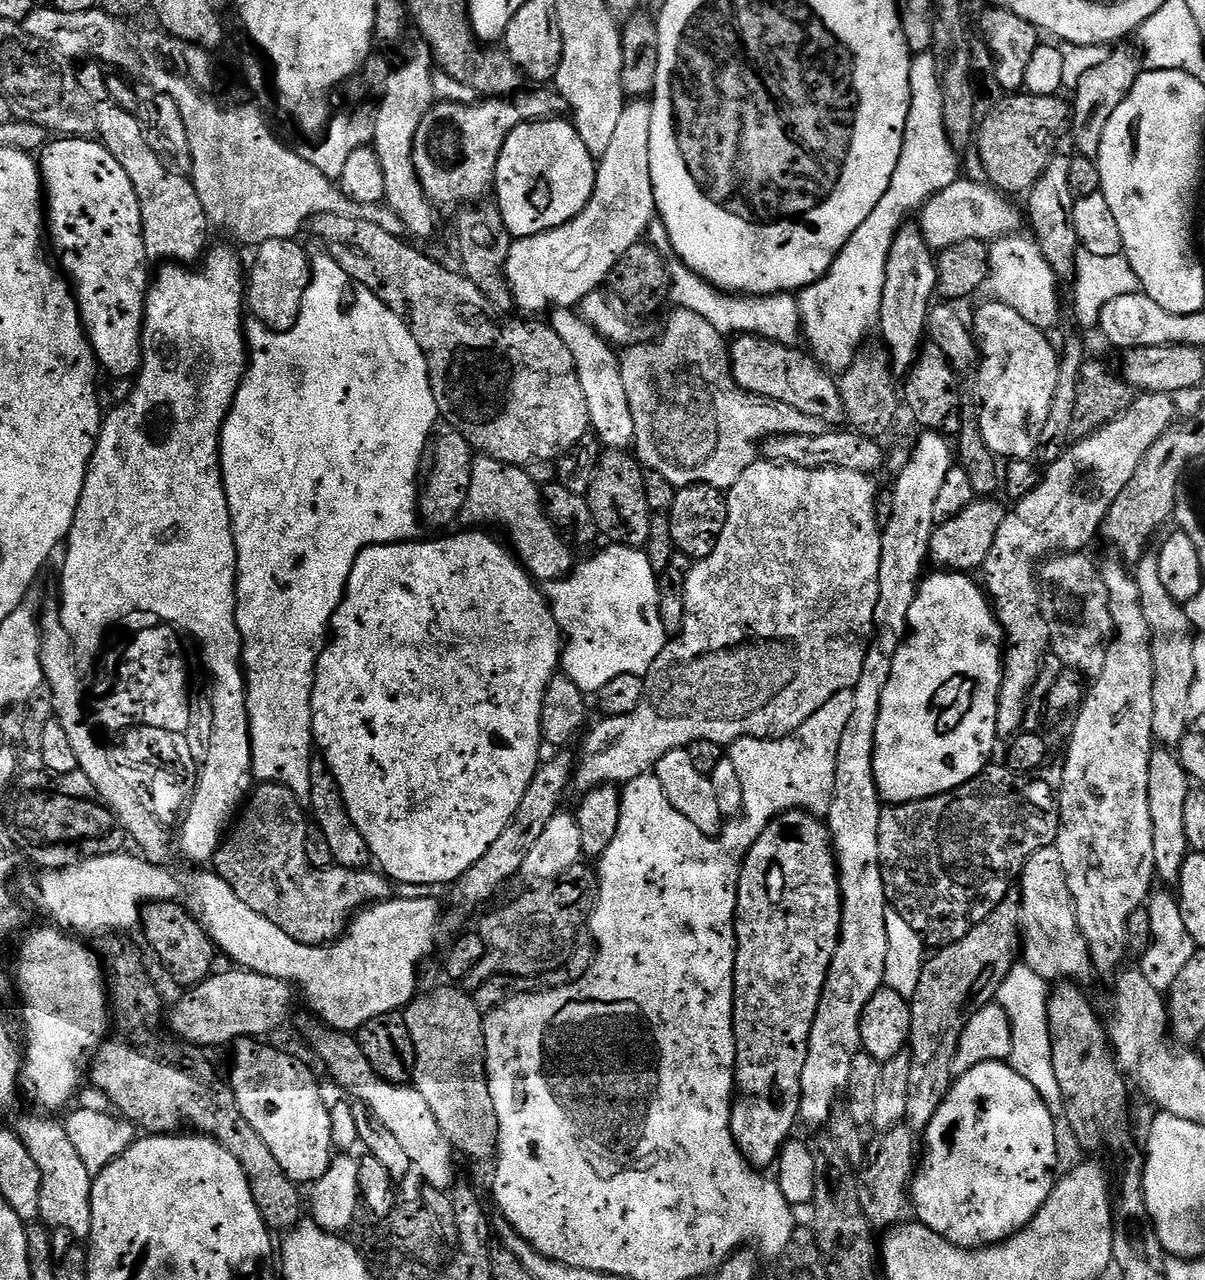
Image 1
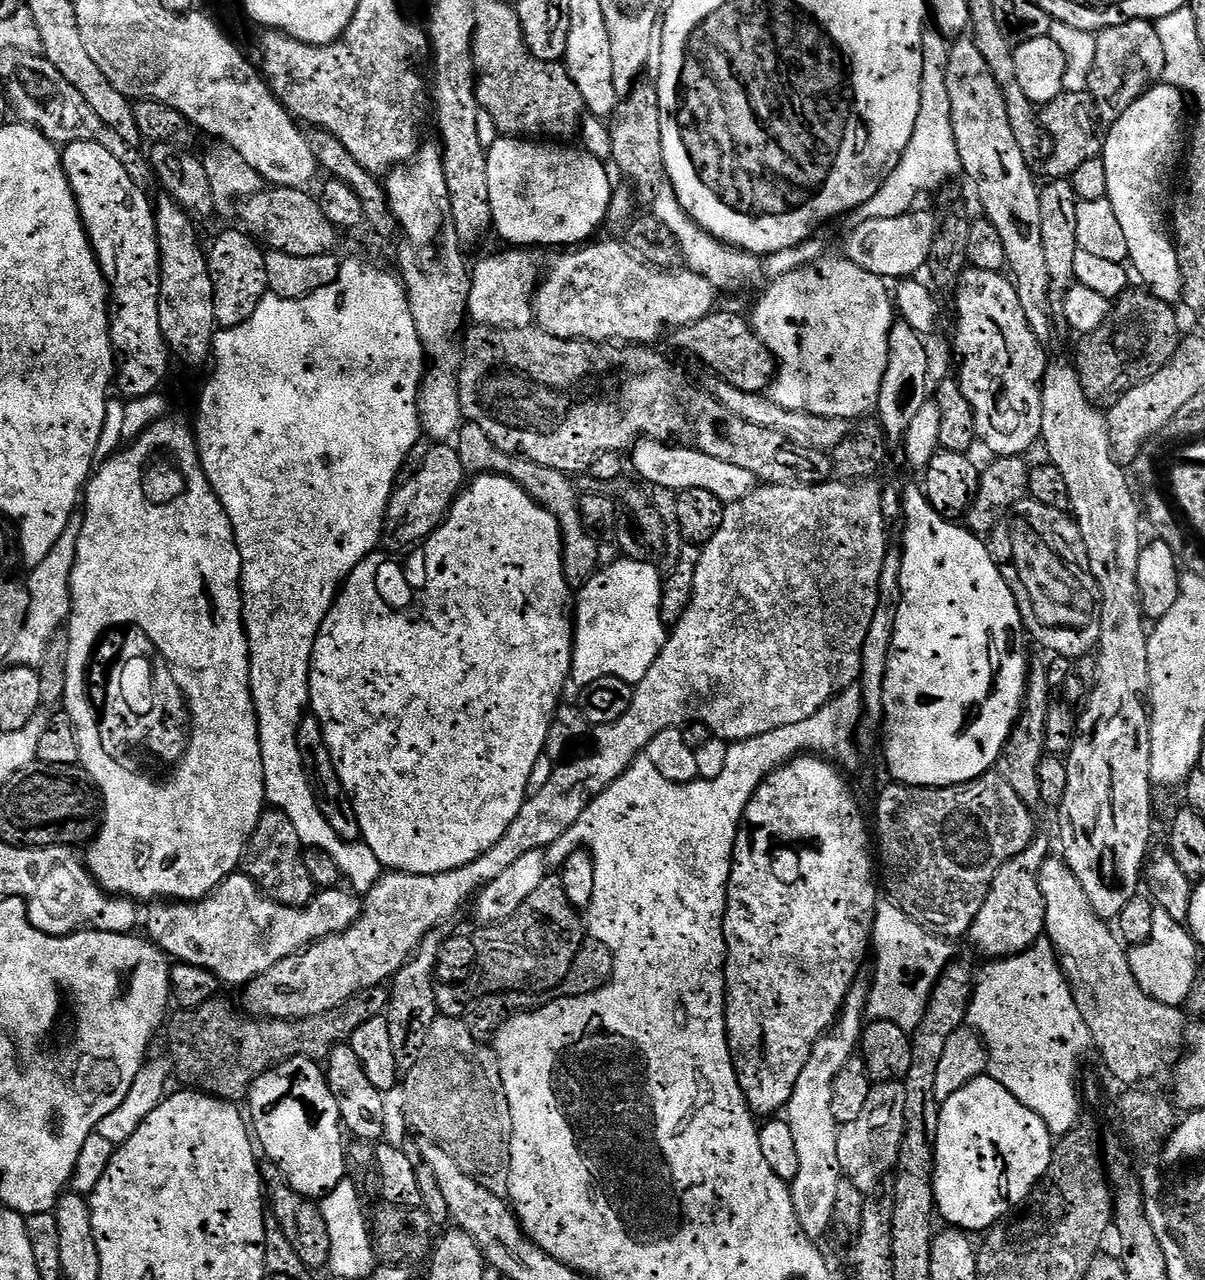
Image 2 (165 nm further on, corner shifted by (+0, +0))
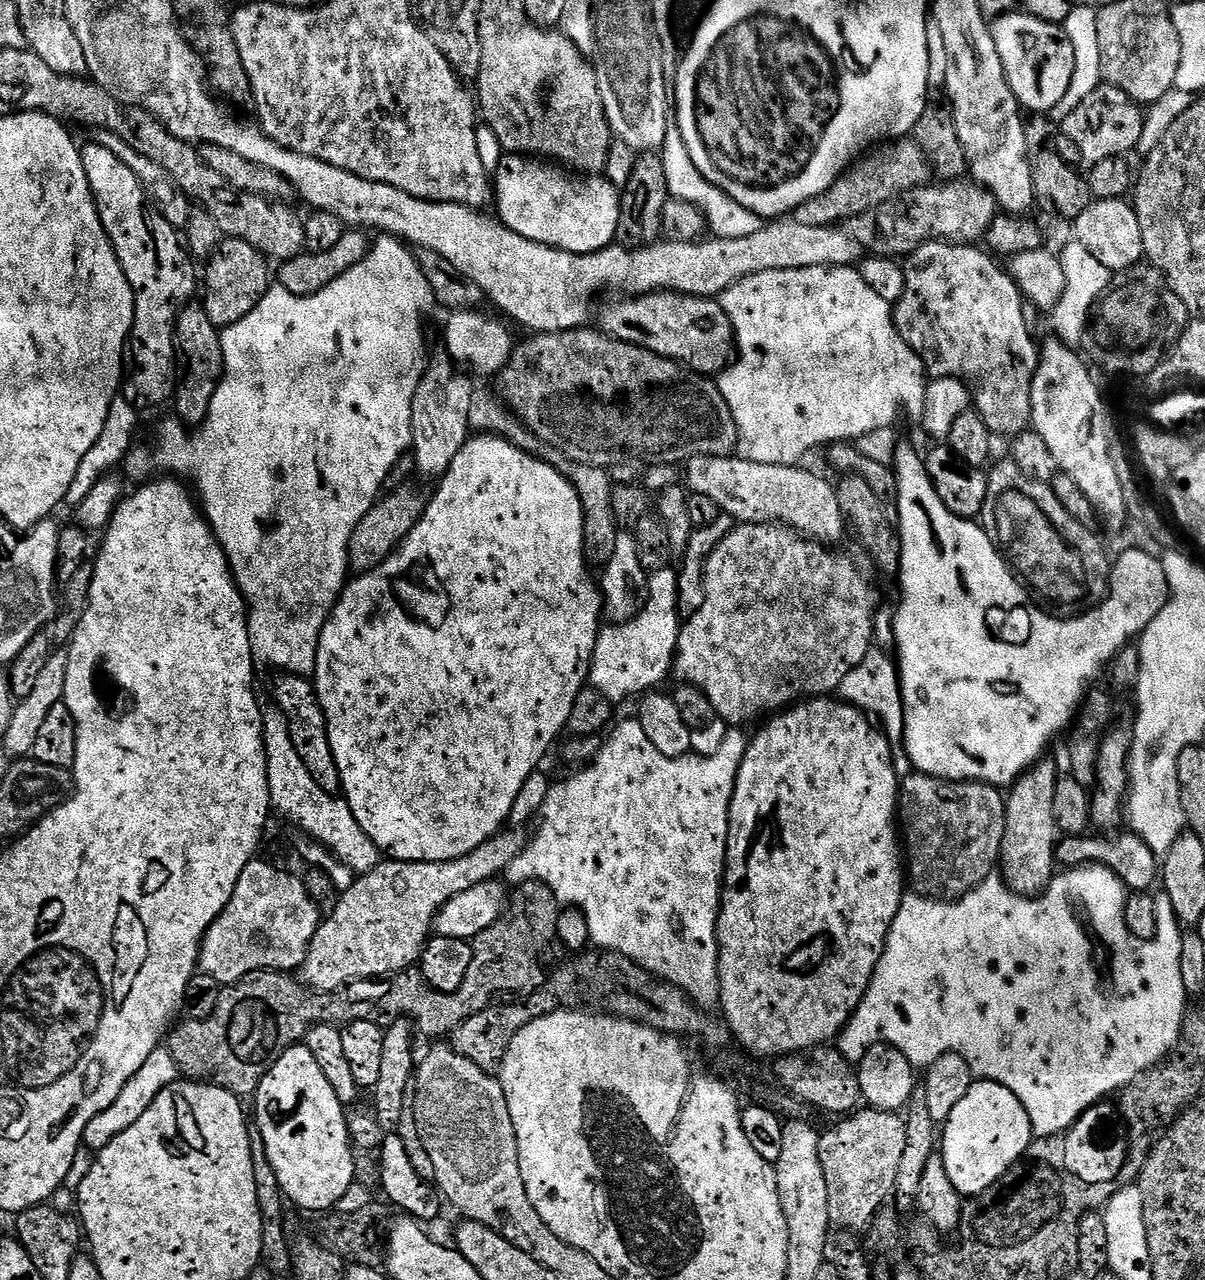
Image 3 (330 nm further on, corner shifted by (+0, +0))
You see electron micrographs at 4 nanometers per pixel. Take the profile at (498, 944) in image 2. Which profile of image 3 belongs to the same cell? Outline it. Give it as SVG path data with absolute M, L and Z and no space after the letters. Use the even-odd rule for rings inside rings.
M530 881L519 885L511 893L510 903L505 907L504 915L490 930L482 930L472 941L472 961L462 986L454 992L438 992L429 987L419 967L405 968L396 975L374 980L358 980L339 992L313 992L295 975L286 972L269 970L267 972L251 972L237 984L227 985L218 998L218 1007L214 1014L205 1020L185 1019L184 1024L177 1023L171 1029L166 1040L168 1053L174 1058L179 1075L188 1082L213 1084L234 1095L247 1098L258 1090L262 1078L295 1044L303 1041L306 1033L319 1024L335 1024L343 1026L350 1022L374 1022L379 1028L386 1029L395 1020L410 1018L415 1031L432 1038L447 1037L455 1028L462 1026L466 1018L478 1014L498 1004L514 1004L517 1000L525 1000L534 994L548 981L557 967L556 951L562 945L558 938L558 914L562 905L556 900L550 886L541 881Z

